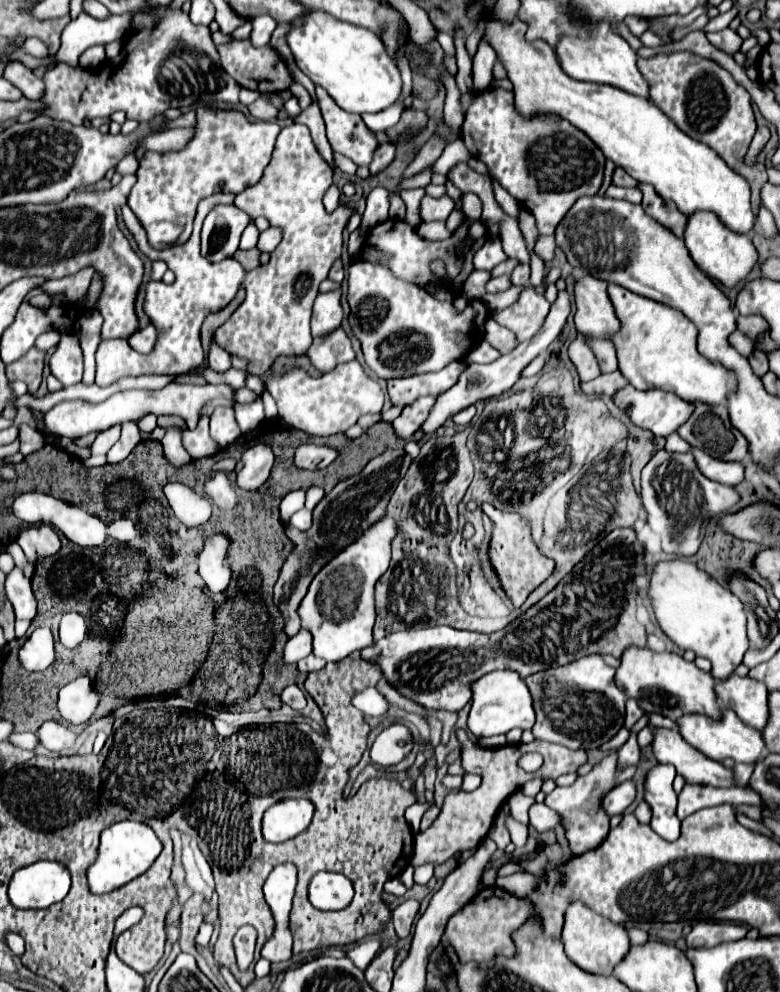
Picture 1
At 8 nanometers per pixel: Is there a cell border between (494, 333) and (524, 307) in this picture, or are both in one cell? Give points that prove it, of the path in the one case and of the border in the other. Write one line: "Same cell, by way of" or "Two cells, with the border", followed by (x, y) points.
Two cells, with the border (490, 315), (499, 324), (513, 332), (518, 343)

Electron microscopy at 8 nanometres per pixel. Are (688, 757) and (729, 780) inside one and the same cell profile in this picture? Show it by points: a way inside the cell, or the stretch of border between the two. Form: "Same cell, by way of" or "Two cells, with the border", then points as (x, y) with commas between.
Same cell, by way of (692, 757)

